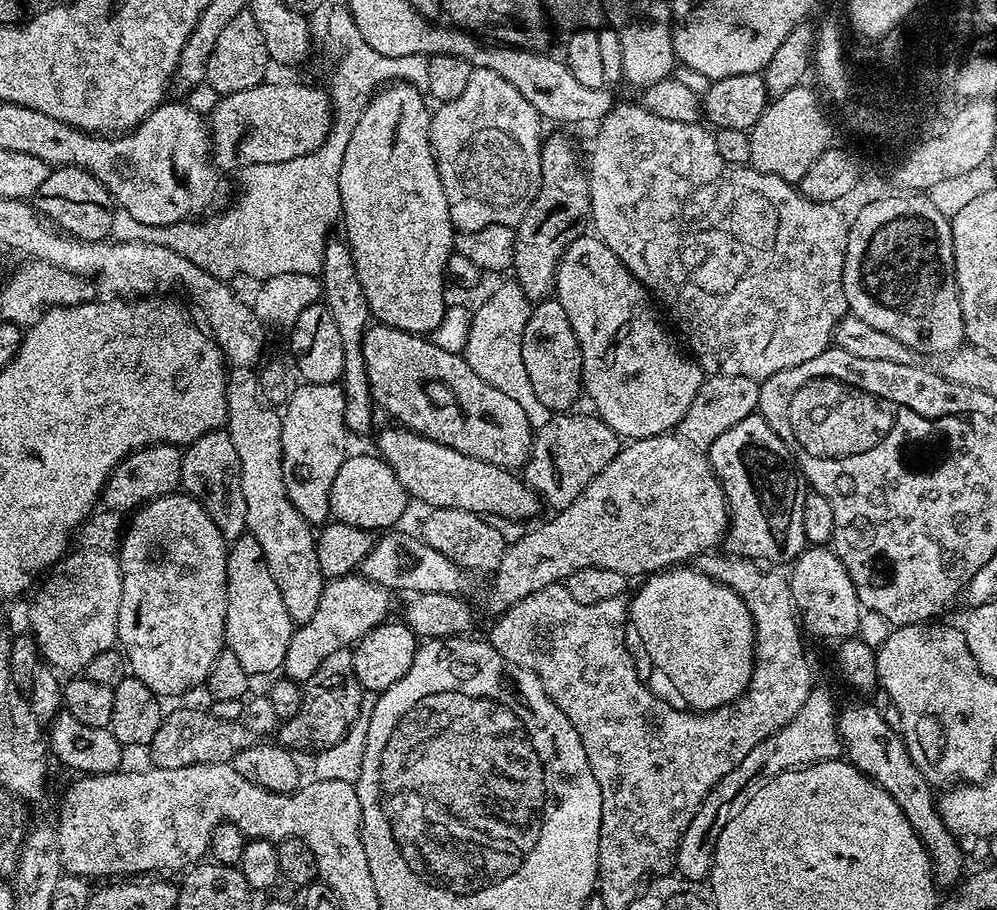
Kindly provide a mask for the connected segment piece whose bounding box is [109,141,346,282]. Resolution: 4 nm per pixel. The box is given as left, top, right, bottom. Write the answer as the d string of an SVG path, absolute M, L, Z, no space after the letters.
M324 141L318 150L299 155L288 162L256 163L241 169L238 174L240 192L234 204L220 216L209 215L203 222L187 220L168 227L152 227L135 221L129 213L118 208L109 235L115 243L166 245L199 269L225 282L238 275L251 276L259 282L281 274L317 275L324 264L325 246L332 234L330 230L335 223L339 223L342 214L338 174L341 173L345 154L346 148L328 148L328 143Z

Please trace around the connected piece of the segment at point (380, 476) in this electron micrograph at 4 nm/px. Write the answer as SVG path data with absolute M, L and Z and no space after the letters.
M349 455L342 462L342 470L334 478L334 486L330 486L331 515L339 523L367 528L369 530L392 530L404 516L404 511L410 505L410 497L404 491L402 482L390 470L390 466L379 455L356 456Z

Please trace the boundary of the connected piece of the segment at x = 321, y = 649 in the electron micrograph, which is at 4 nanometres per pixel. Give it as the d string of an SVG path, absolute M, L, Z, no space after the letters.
M360 574L328 580L322 590L322 598L318 598L318 610L314 610L310 622L299 625L293 631L290 646L286 650L283 675L297 682L309 680L314 670L318 670L318 666L330 658L330 654L343 648L351 649L370 629L385 623L389 619L392 599L394 596L389 589L365 580Z

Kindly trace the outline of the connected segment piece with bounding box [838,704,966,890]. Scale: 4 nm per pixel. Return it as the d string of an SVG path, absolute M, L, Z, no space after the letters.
M872 704L841 707L838 712L838 727L848 763L869 776L875 784L880 784L882 790L886 790L890 798L898 802L898 810L906 814L906 822L910 822L910 826L918 834L922 846L932 860L932 879L944 890L959 884L966 869L964 856L956 845L959 844L957 837L953 836L942 822L936 810L933 785L928 783L927 778L918 770L918 766L914 766L908 747L904 745L903 736L893 725L892 728L888 725L887 718Z

